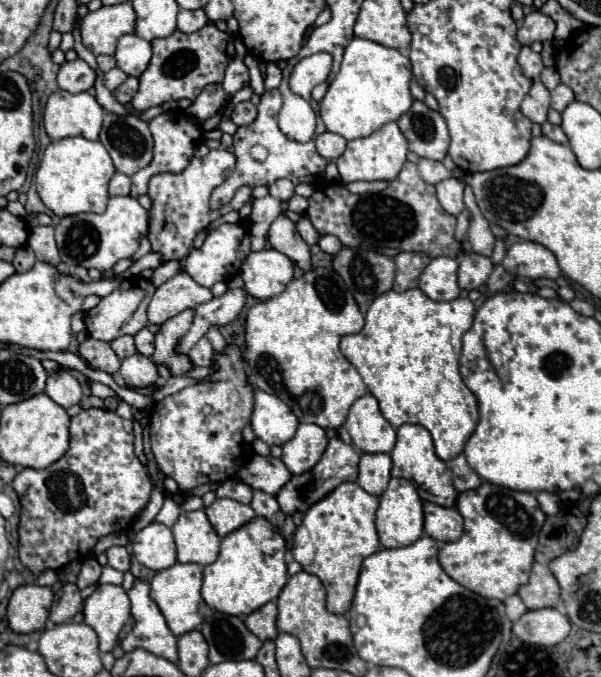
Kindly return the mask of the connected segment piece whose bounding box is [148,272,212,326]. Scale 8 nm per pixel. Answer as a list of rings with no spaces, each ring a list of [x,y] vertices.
[[[178,272],[174,278],[156,288],[150,306],[148,306],[148,322],[162,326],[172,316],[196,308],[212,298],[212,292],[198,282],[194,282],[186,272]]]

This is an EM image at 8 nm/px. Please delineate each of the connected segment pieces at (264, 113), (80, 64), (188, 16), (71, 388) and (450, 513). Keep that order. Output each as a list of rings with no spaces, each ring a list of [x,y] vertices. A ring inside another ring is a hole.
[[[268,90],[262,94],[260,98],[260,104],[258,104],[258,118],[248,124],[248,126],[242,126],[236,130],[234,134],[234,156],[236,156],[236,168],[232,172],[232,176],[228,176],[214,192],[212,192],[212,198],[210,198],[210,206],[212,208],[220,208],[224,204],[228,204],[234,196],[234,192],[240,188],[240,186],[258,186],[258,184],[272,184],[276,182],[278,178],[290,178],[294,184],[314,184],[318,178],[324,176],[324,168],[326,168],[326,158],[322,158],[318,152],[316,152],[316,146],[314,146],[314,140],[310,140],[308,144],[298,144],[298,142],[290,142],[278,128],[276,124],[276,116],[278,116],[278,110],[282,106],[282,96],[278,90]],[[254,144],[264,144],[268,150],[270,150],[270,156],[266,158],[266,162],[254,162],[250,158],[250,146]]]
[[[80,58],[72,62],[64,62],[58,72],[58,86],[70,94],[86,92],[94,86],[96,72]]]
[[[180,10],[178,12],[178,30],[180,32],[196,32],[200,30],[202,26],[208,24],[208,16],[204,14],[204,10]]]
[[[54,372],[48,376],[46,394],[62,408],[70,408],[82,400],[82,386],[70,372]]]
[[[424,502],[424,534],[440,542],[458,540],[464,532],[464,520],[456,508]]]

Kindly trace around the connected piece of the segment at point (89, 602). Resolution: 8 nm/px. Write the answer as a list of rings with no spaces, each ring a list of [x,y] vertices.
[[[100,584],[82,604],[84,622],[98,634],[100,652],[110,652],[130,618],[130,600],[122,586]]]

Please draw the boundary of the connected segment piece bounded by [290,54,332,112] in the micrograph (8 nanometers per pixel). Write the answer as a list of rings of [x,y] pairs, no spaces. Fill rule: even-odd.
[[[314,54],[314,56],[308,56],[308,58],[302,58],[292,74],[290,74],[290,80],[292,80],[292,88],[298,90],[296,94],[300,94],[302,98],[306,98],[310,102],[310,106],[318,112],[318,102],[312,100],[310,92],[316,84],[324,82],[330,74],[330,68],[332,68],[332,56],[330,54]]]

